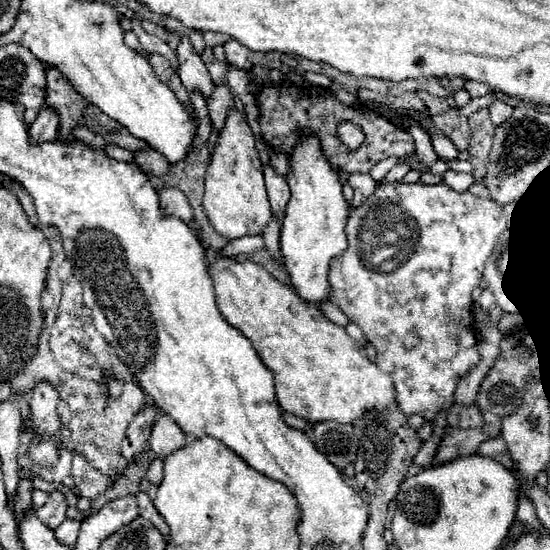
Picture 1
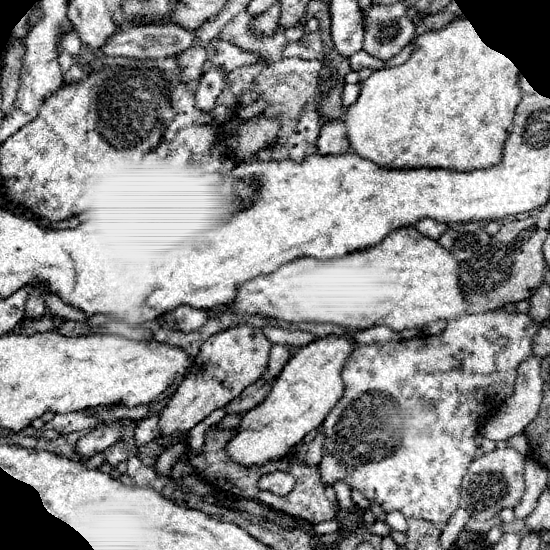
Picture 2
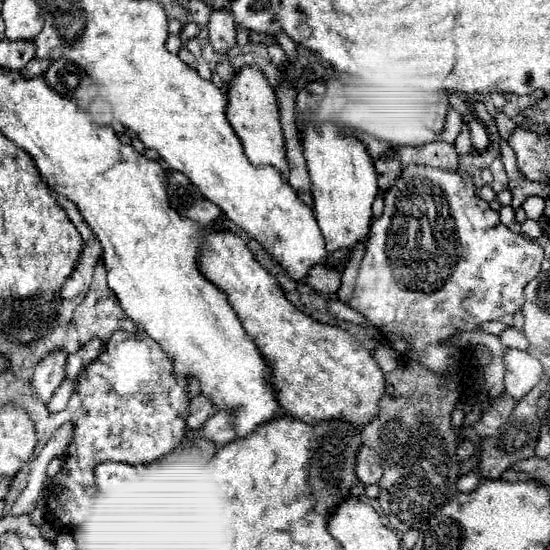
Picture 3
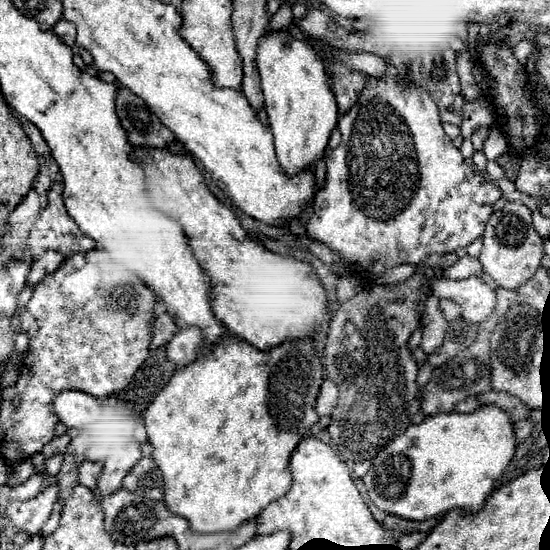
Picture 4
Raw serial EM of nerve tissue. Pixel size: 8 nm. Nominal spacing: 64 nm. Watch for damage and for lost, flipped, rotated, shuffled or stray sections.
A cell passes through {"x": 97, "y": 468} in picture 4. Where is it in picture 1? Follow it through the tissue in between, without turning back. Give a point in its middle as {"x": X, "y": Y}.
{"x": 116, "y": 514}

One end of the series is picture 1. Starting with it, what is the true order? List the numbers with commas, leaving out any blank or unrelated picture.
1, 2, 3, 4

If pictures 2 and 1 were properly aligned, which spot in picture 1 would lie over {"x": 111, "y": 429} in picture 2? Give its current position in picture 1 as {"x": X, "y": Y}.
{"x": 188, "y": 67}

